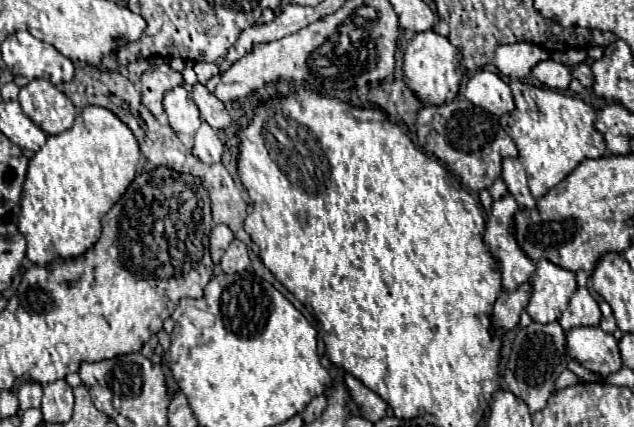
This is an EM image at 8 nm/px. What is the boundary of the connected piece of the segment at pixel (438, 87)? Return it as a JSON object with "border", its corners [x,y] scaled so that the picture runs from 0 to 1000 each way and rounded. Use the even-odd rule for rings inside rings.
{"border":[[[664,73],[651,87],[651,96],[639,115],[636,133],[636,166],[639,190],[645,208],[664,232],[677,237],[683,246],[696,246],[702,237],[715,237],[724,218],[727,190],[730,190],[730,162],[727,162],[727,115],[711,105],[705,87],[686,77],[686,73]]]}

